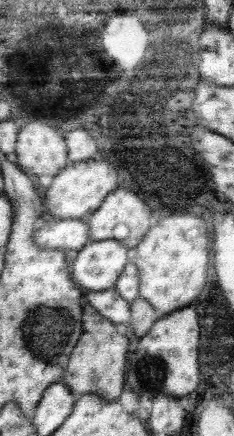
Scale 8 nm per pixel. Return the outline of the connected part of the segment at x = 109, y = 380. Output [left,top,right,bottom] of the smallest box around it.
[60,302,129,403]

